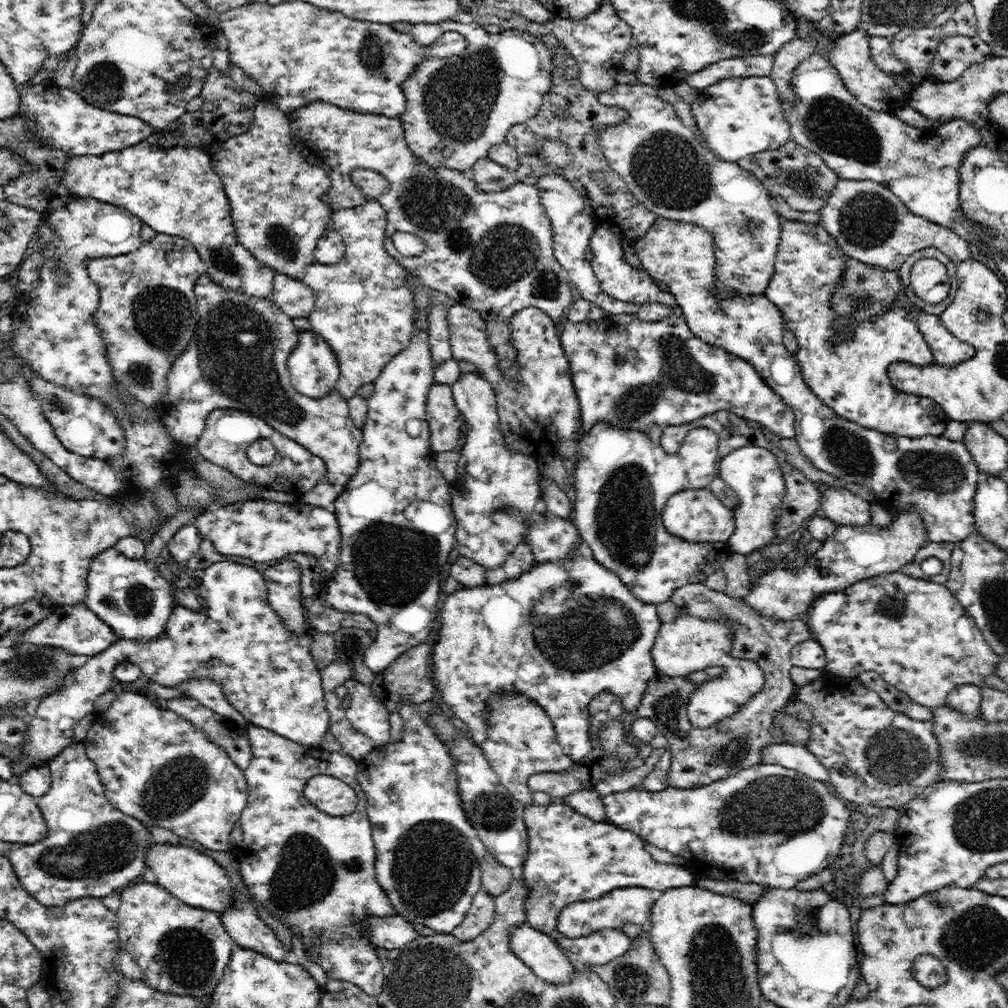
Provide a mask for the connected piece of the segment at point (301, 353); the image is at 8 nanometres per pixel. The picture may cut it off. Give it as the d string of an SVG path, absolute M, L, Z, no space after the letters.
M302 331L287 361L289 380L310 398L320 398L333 390L340 376L338 358L332 347L316 332Z

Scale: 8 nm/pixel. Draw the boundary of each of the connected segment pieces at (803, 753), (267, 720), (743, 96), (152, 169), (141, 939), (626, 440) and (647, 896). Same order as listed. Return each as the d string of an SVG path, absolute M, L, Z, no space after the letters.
M774 742L764 748L762 762L782 765L797 770L813 780L829 781L830 773L826 767L803 745Z
M216 562L205 569L199 586L199 595L204 600L202 612L190 610L178 604L166 623L165 630L155 639L142 643L138 640L116 640L86 664L68 674L64 684L50 696L42 699L35 716L28 718L25 743L17 760L17 772L26 772L40 760L53 759L73 739L74 726L91 712L94 701L114 685L113 672L118 664L131 662L141 668L142 677L162 686L174 687L184 680L209 678L222 685L226 700L252 725L267 728L302 745L319 747L324 734L329 731L330 717L326 708L321 674L313 661L310 632L296 636L274 612L267 597L267 584L261 570L238 562Z
M747 76L718 81L705 89L700 89L696 100L691 103L694 118L701 134L701 140L724 161L737 162L741 158L765 150L776 150L791 139L790 125L782 109L778 90L769 76Z
M142 141L119 151L105 152L100 156L70 157L64 167L61 184L78 196L90 197L126 208L158 233L180 235L186 238L200 253L207 273L214 279L214 283L225 289L232 289L257 298L272 297L274 269L256 259L238 241L234 219L230 216L230 201L226 196L221 178L212 168L207 150L184 146L162 150L157 145Z
M144 881L130 884L121 894L121 906L115 912L119 925L118 934L120 946L134 957L135 963L140 967L144 975L144 983L150 988L158 989L162 993L191 996L200 999L211 995L215 986L222 980L225 966L228 964L233 944L232 937L225 931L221 914L194 908L172 896L170 892L158 883Z
M598 422L590 429L576 442L577 462L571 497L574 505L572 521L581 540L592 549L594 558L614 572L636 598L655 605L671 600L677 588L688 583L704 583L710 574L720 570L732 553L728 544L686 541L669 534L662 520L662 511L673 494L686 489L706 488L715 479L718 436L710 428L695 428L685 437L683 447L670 454L661 444L654 444L642 433L628 433L605 422Z
M628 887L616 888L600 898L588 901L578 901L566 906L558 914L556 930L566 938L585 937L588 934L601 931L602 929L620 929L624 925L633 923L648 928L653 902L657 897L657 892L650 888Z

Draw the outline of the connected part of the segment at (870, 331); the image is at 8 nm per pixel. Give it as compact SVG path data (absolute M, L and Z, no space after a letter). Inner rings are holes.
M781 219L781 239L776 253L775 271L770 284L764 291L770 302L782 311L784 326L790 329L798 340L798 360L801 374L810 390L826 406L829 406L840 417L850 420L871 430L876 430L894 437L906 436L920 439L922 436L941 436L950 420L943 408L934 400L917 394L908 394L897 389L890 381L888 372L894 363L904 362L918 367L934 363L930 347L918 331L913 316L908 315L902 307L893 307L882 316L858 324L852 320L845 325L851 332L851 338L836 343L836 313L830 309L830 298L837 282L845 271L846 256L838 246L836 239L821 225L821 223L806 223L802 221Z

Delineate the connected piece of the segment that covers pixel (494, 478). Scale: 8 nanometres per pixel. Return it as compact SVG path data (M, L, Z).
M464 373L451 386L453 399L464 415L468 436L464 446L459 447L458 476L449 483L452 510L457 522L455 540L459 554L464 555L485 569L499 567L506 557L520 544L527 529L527 518L534 514L534 504L540 499L538 464L533 456L514 451L507 446L497 411L497 400L492 385L476 373Z

